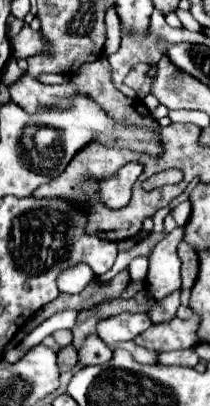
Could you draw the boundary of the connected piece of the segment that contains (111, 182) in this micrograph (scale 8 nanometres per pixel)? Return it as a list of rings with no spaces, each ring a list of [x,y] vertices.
[[[128,162],[114,176],[98,182],[98,196],[106,208],[124,208],[130,202],[130,188],[142,174],[144,166],[140,162]]]

